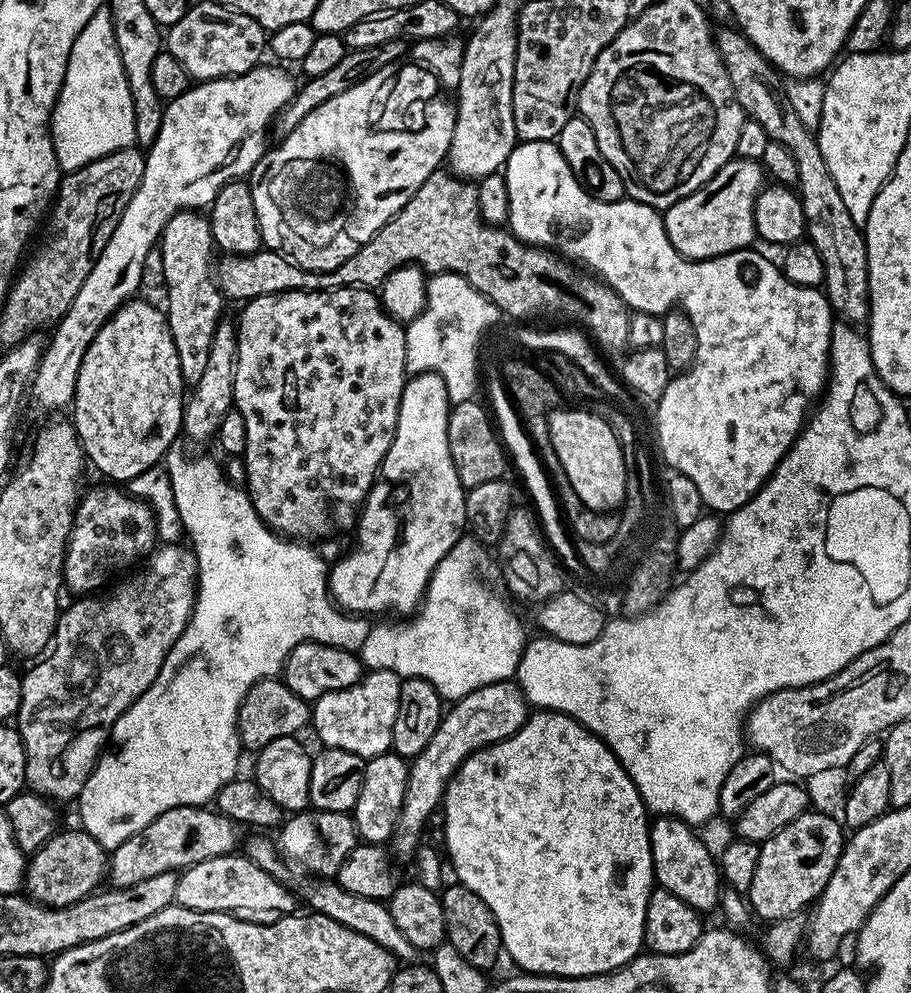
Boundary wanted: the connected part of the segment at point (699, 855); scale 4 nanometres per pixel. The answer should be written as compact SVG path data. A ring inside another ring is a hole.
M662 816L650 824L652 838L652 870L659 887L670 890L682 902L701 914L715 909L720 903L722 877L717 861L708 853L708 848L695 836L693 829L675 816Z

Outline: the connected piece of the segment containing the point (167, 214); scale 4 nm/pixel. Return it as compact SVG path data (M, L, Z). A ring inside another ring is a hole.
M257 66L252 68L246 74L238 74L237 76L223 76L217 80L205 80L203 82L193 83L178 98L167 101L164 104L164 117L161 120L161 129L158 130L157 138L153 142L151 148L147 149L144 158L144 173L140 179L140 184L134 190L134 194L130 198L130 202L126 206L126 210L122 210L122 218L118 222L118 226L114 226L114 234L110 234L110 242L106 242L106 246L102 250L102 254L98 254L98 262L94 266L94 270L90 270L90 274L86 274L86 282L82 282L82 290L78 290L78 294L74 298L74 302L70 302L70 306L66 310L66 314L60 317L58 323L51 329L52 341L47 342L40 358L40 364L37 366L36 376L32 380L30 396L36 399L36 404L40 408L60 408L71 405L73 396L76 395L76 383L78 382L78 370L82 366L82 358L86 358L86 350L90 346L90 342L94 342L94 338L98 334L98 330L102 330L102 326L111 318L123 304L127 304L129 300L137 295L136 292L140 288L140 283L144 280L144 267L148 264L148 255L157 247L158 241L164 233L164 228L175 215L179 212L189 210L204 210L212 205L214 198L218 194L218 190L222 190L222 186L226 186L231 180L238 180L247 177L252 171L256 163L260 162L265 154L266 145L264 139L269 138L270 129L273 127L273 120L281 111L292 101L298 89L297 82L292 81L292 76L283 67L280 68L264 68L265 66Z

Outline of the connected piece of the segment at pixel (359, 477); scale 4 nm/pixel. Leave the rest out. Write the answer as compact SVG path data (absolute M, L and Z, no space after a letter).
M359 286L354 288L331 288L329 292L282 292L277 297L259 296L258 298L247 301L241 308L244 309L240 312L240 324L238 323L238 327L236 328L236 373L234 374L234 394L232 395L232 402L235 411L240 412L242 418L246 418L246 450L244 451L242 459L244 461L246 491L248 497L252 500L254 510L260 515L266 527L285 538L291 538L297 542L316 542L312 540L320 540L323 536L328 536L331 532L338 531L339 528L348 528L348 530L355 529L360 509L364 500L368 497L368 491L371 490L373 482L376 481L380 471L380 463L386 458L386 450L390 450L390 442L396 433L400 399L404 393L404 386L406 383L405 329L384 311L375 291Z

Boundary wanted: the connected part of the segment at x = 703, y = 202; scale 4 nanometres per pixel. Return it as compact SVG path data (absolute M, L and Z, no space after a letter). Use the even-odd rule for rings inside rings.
M733 158L698 190L663 209L664 229L685 260L709 260L737 252L757 239L754 226L754 202L765 187L766 173L757 161Z

